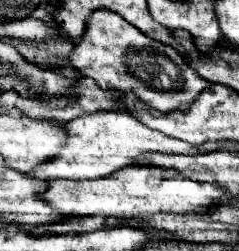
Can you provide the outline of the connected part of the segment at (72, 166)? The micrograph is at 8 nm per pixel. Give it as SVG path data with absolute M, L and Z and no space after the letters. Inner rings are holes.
M99 111L87 117L77 117L75 121L69 121L63 125L67 129L67 145L61 153L51 157L47 165L39 165L39 169L31 169L31 177L37 179L99 179L107 177L107 173L115 173L127 165L133 165L139 155L145 153L189 153L189 145L167 137L159 131L151 131L143 123L139 123L135 117L131 117L127 111L111 113L111 111Z

